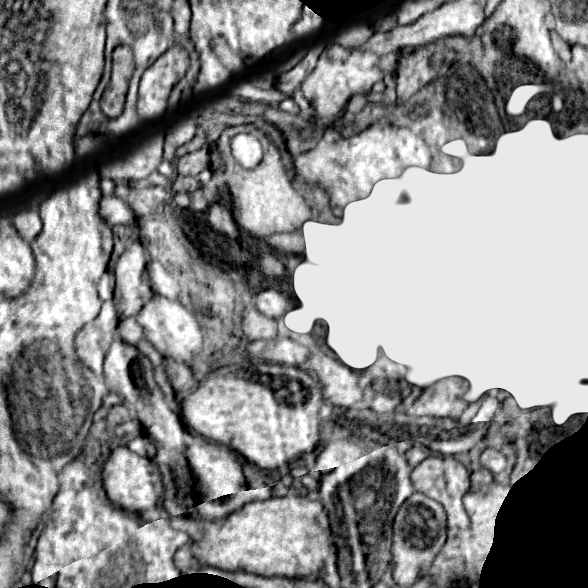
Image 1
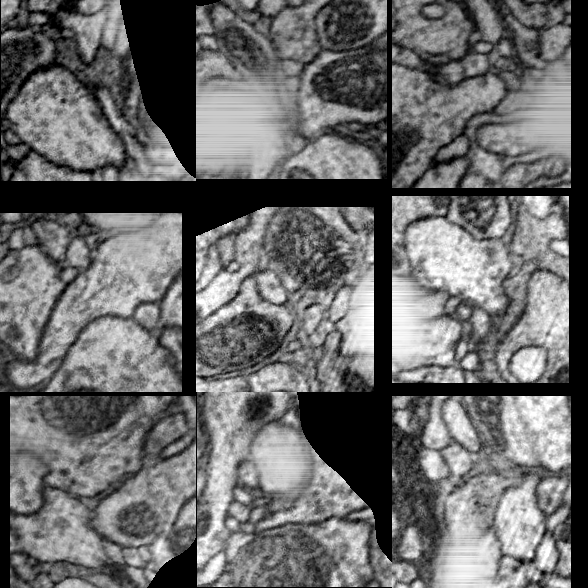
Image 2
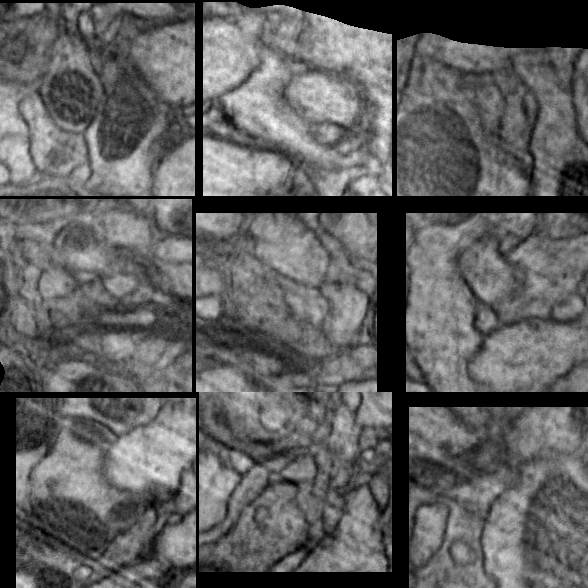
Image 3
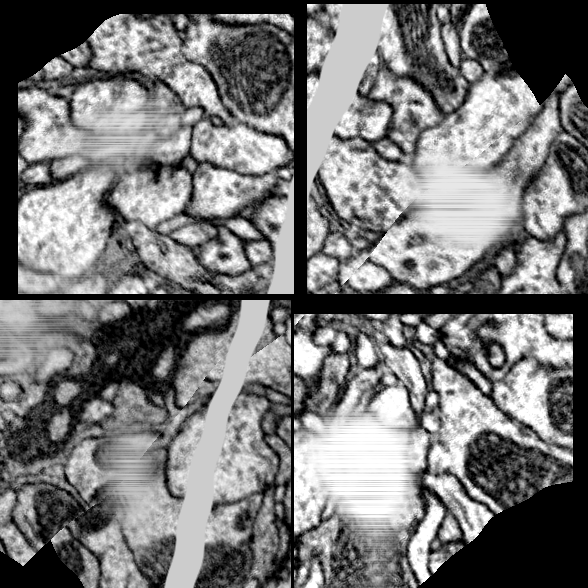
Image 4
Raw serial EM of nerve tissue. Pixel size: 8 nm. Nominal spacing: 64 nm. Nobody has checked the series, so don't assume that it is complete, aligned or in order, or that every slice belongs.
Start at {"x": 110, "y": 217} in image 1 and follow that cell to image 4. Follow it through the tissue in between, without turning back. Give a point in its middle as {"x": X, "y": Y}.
{"x": 338, "y": 245}

